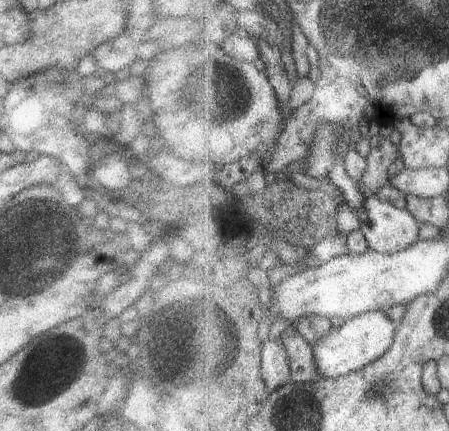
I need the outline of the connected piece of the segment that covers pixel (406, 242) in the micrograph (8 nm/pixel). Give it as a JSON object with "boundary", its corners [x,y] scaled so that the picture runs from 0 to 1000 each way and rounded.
{"boundary":[[[840,450],[813,462],[797,497],[824,575],[842,585],[884,587],[933,559],[933,510],[906,483],[886,483]]]}

